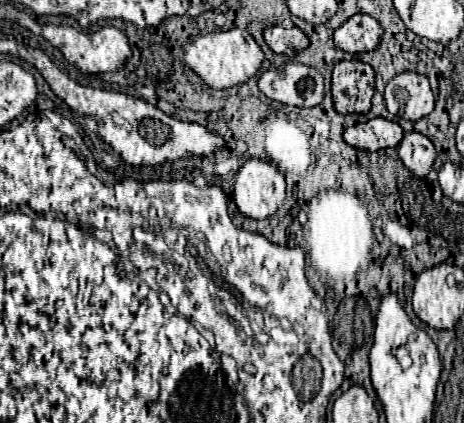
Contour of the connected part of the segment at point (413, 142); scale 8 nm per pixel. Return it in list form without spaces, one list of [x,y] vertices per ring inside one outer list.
[[[409,132],[399,144],[399,156],[409,172],[413,172],[419,178],[425,178],[433,168],[437,152],[427,136],[419,132]]]

